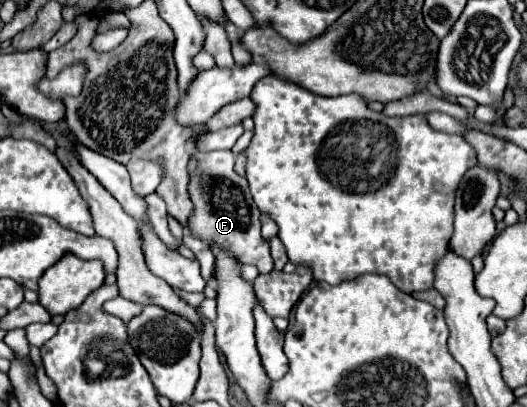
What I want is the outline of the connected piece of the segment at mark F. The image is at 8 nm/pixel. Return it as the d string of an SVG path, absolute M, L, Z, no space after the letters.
M214 150L214 152L198 152L188 162L188 194L194 204L194 210L184 224L184 228L208 242L210 246L218 246L232 254L240 264L252 264L260 274L270 274L274 270L270 246L260 234L260 210L254 206L250 198L248 182L244 176L234 170L234 154L232 150Z

